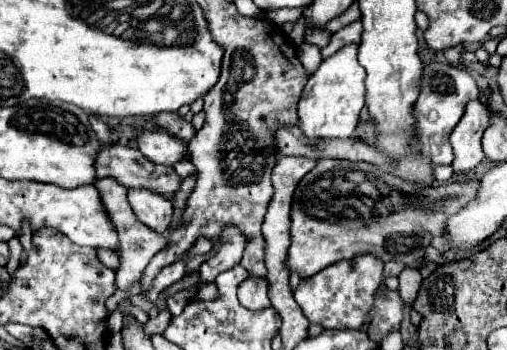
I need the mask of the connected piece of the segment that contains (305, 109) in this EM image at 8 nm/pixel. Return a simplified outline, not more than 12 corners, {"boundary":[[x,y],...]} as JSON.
{"boundary":[[347,45],[309,77],[299,127],[349,139],[365,105],[365,69]]}

